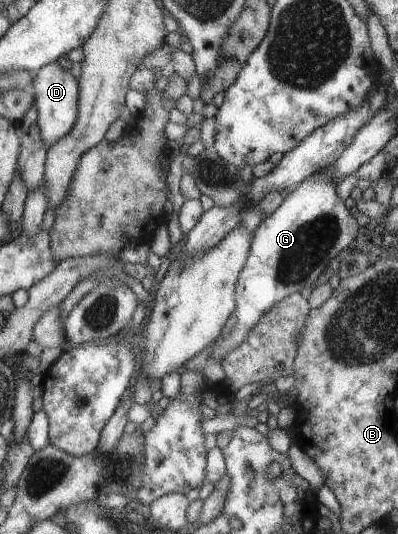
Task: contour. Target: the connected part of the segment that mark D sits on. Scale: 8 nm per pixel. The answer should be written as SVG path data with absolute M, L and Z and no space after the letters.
M60 60L43 64L30 84L35 98L37 128L39 128L41 142L48 146L63 138L63 135L71 130L77 114L77 81L69 70L61 67L62 64Z

